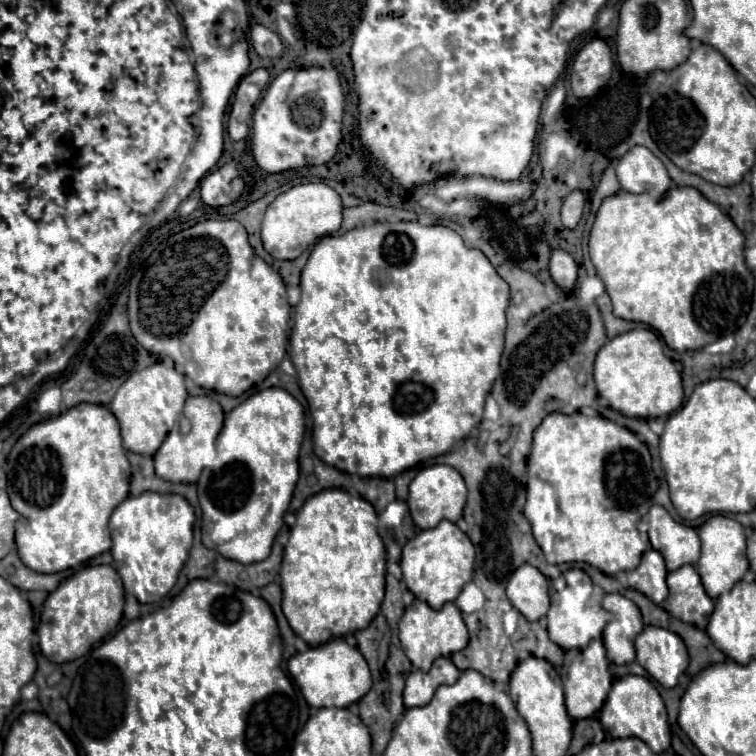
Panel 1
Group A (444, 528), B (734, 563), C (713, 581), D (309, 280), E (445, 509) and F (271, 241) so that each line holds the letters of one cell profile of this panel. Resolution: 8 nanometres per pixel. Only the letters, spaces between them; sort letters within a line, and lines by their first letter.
A
B C
D
E
F

